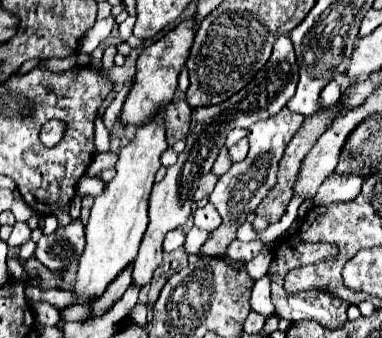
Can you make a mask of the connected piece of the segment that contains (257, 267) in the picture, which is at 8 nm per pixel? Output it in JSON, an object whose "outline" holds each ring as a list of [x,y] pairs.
{"outline":[[[264,246],[260,255],[248,261],[246,264],[246,270],[250,277],[252,277],[255,281],[262,278],[268,272],[273,257],[273,250]]]}

